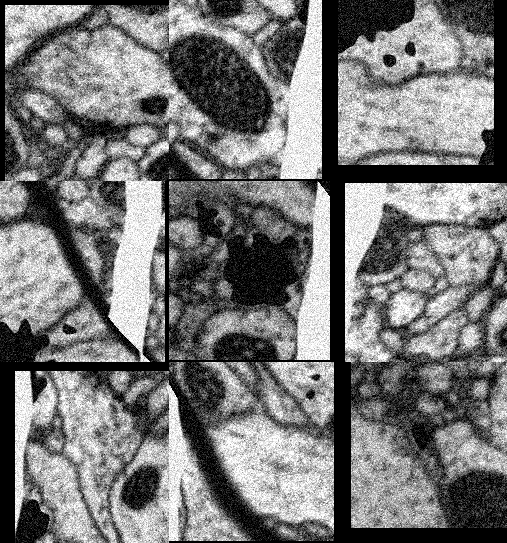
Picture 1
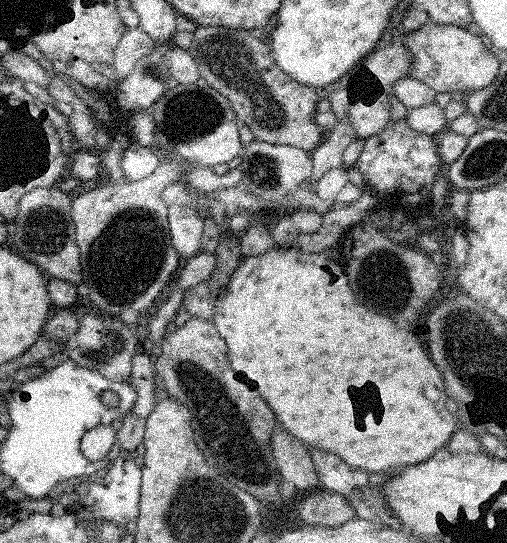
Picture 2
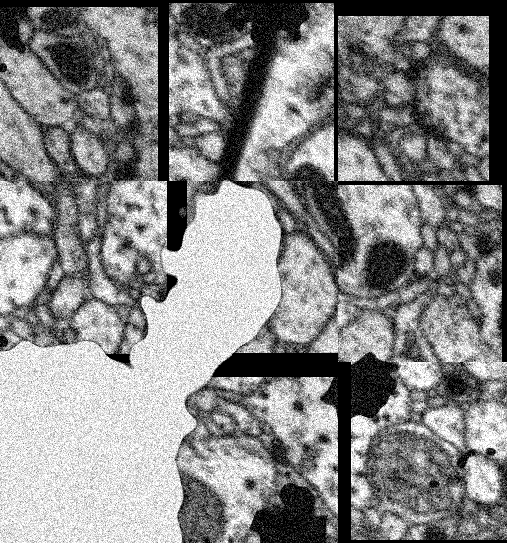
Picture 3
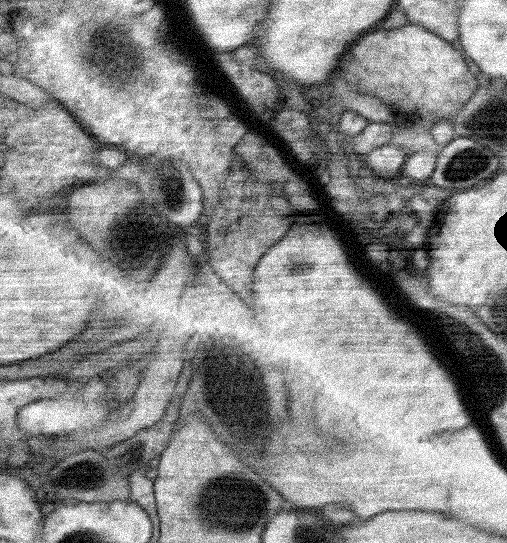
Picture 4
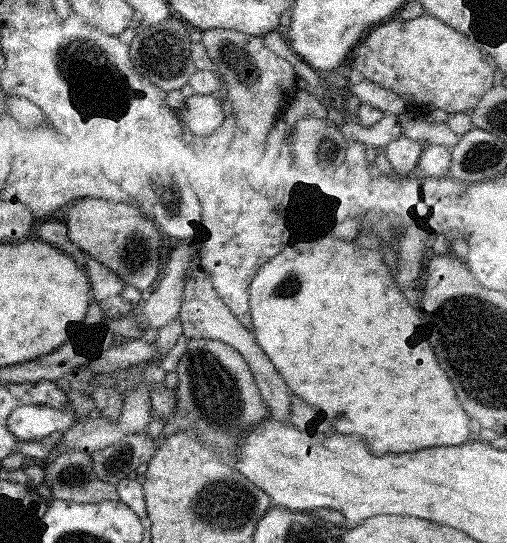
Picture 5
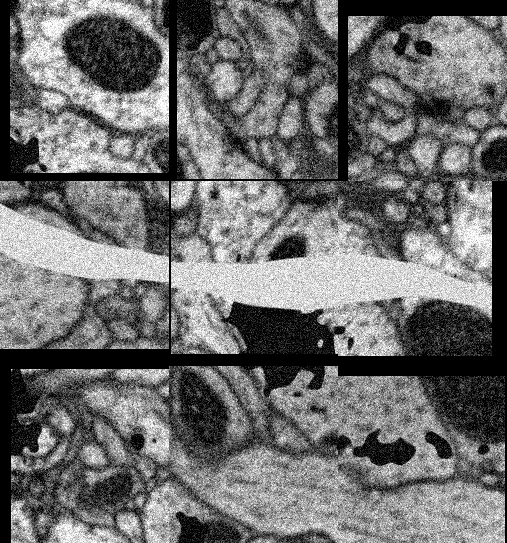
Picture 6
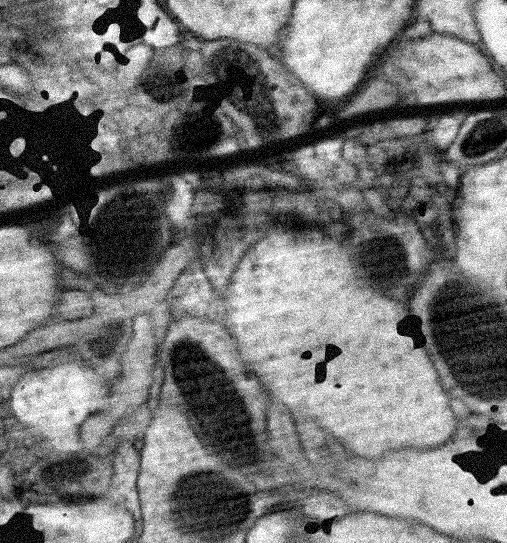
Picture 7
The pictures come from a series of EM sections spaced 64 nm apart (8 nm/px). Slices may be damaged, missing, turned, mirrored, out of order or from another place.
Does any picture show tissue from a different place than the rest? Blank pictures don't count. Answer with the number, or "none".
3

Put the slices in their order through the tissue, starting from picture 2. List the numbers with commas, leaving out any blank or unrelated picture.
2, 7, 4, 5, 6, 1

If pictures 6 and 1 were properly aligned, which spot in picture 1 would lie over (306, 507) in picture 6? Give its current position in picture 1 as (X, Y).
(306, 496)

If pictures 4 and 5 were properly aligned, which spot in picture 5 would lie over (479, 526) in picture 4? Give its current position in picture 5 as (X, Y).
(463, 535)

